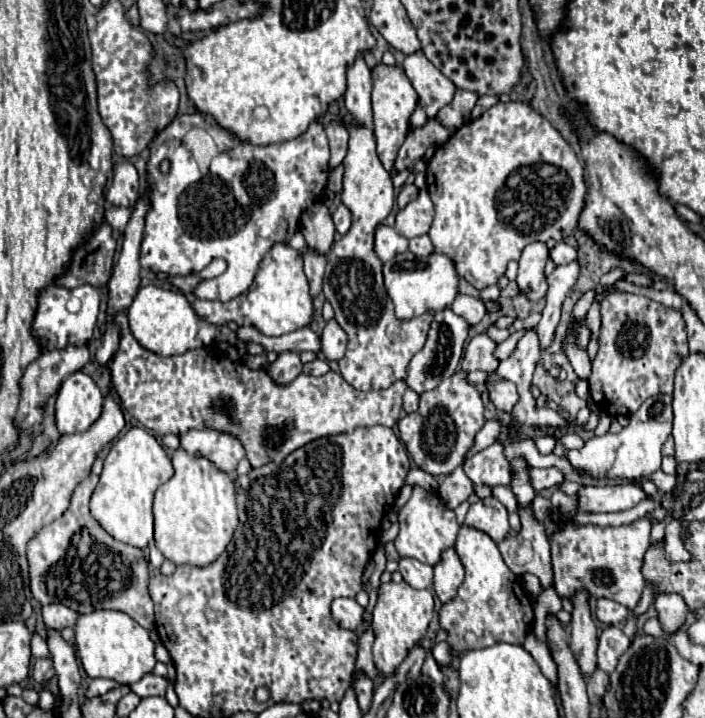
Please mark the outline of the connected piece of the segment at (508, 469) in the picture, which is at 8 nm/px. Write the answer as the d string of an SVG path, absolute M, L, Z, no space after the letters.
M493 443L487 449L475 453L465 461L465 473L475 485L509 485L513 479L513 467L503 455L505 445Z

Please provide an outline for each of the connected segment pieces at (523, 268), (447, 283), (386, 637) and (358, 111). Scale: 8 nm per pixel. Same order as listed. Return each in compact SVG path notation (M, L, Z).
M529 243L519 259L519 291L525 293L527 299L539 301L547 293L547 281L543 275L545 263L549 259L549 249L545 243Z
M411 251L393 257L389 263L383 263L383 279L387 295L393 299L397 319L413 319L427 311L443 311L449 307L457 295L457 271L449 257L431 253L427 257L417 257Z
M405 581L401 583L383 583L379 587L379 599L373 609L373 661L379 673L389 675L405 659L411 645L417 645L425 639L427 625L433 617L433 593L429 589L413 589Z
M363 55L355 59L355 63L347 71L347 91L345 91L345 107L353 115L357 123L373 127L373 113L371 113L371 69L367 67Z

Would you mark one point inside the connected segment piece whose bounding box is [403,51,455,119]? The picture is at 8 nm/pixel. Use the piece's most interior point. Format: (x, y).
(435, 91)

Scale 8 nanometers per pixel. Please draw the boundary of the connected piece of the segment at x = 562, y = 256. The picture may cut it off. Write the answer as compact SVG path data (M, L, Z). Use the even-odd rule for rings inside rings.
M557 243L551 249L551 259L555 265L565 265L565 263L571 263L577 259L577 251L573 247L569 247L567 243Z

